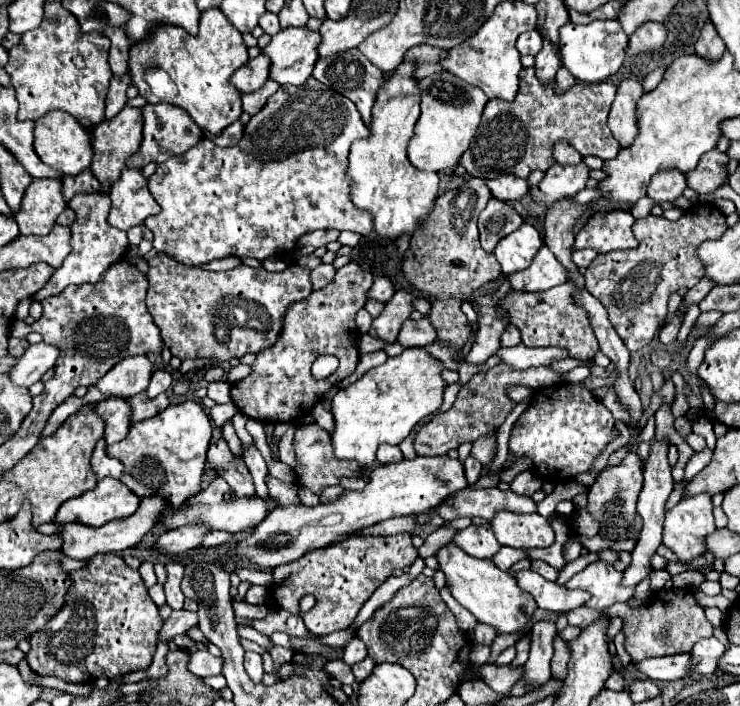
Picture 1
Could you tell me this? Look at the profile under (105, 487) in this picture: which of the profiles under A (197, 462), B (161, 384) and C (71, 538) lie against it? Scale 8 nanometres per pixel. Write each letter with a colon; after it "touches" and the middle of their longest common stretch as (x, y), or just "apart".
A: touches (129, 489)
B: apart
C: touches (103, 523)

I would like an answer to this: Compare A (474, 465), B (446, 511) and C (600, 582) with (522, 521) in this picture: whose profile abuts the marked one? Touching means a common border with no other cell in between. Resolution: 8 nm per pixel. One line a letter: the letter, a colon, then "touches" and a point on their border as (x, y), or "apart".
A: apart
B: touches (512, 511)
C: apart

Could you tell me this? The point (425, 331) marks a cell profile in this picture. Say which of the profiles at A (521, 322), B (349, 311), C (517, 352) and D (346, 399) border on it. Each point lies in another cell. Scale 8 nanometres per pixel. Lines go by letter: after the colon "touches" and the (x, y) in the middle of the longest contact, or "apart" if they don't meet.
A: apart
B: apart
C: apart
D: touches (414, 347)

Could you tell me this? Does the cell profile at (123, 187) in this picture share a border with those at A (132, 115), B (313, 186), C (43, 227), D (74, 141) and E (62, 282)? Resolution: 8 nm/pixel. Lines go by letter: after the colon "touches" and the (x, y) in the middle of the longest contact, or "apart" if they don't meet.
A: touches (116, 180)
B: touches (154, 199)
C: apart
D: apart
E: touches (107, 217)

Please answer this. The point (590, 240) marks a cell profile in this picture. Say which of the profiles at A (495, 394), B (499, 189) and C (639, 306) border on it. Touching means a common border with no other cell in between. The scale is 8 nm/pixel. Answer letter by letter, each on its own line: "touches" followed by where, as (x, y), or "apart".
A: apart
B: apart
C: touches (626, 248)

